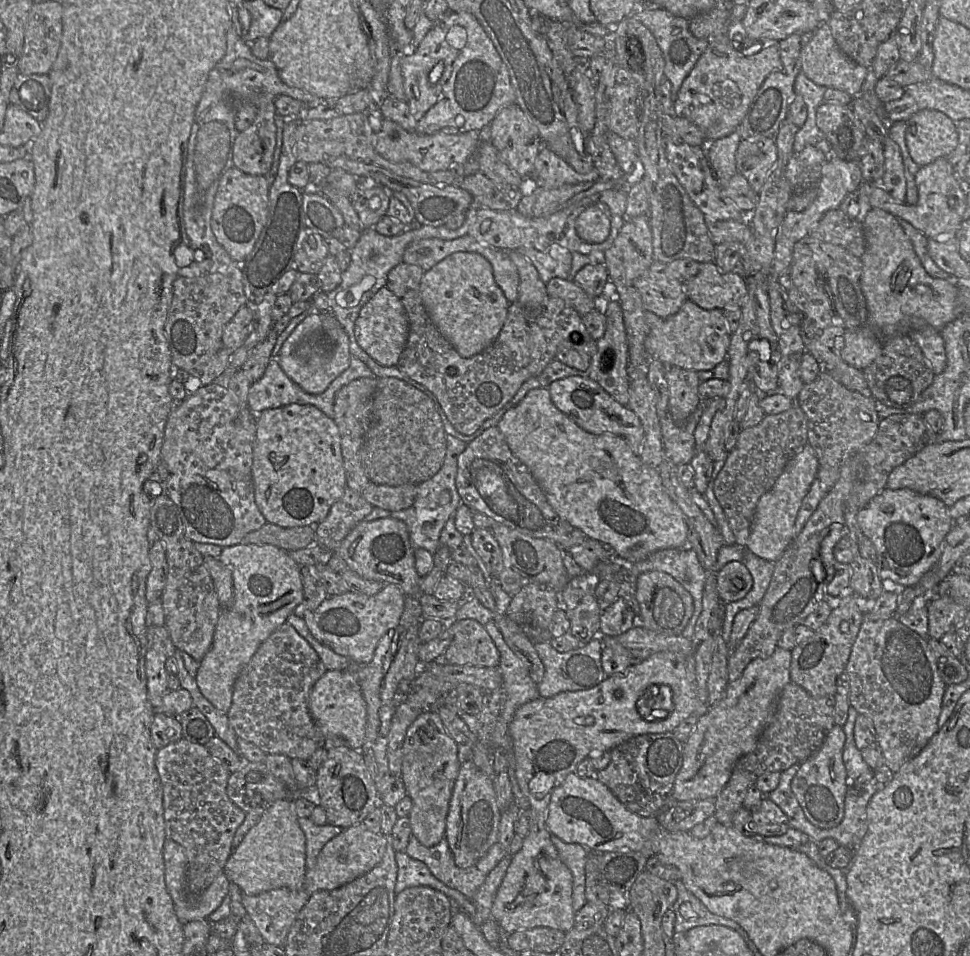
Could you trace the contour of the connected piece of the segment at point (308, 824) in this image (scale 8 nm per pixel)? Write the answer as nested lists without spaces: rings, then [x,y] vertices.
[[[298,818],[298,823],[305,834],[306,869],[312,869],[324,845],[344,829],[330,824],[319,826],[314,824],[310,818]]]

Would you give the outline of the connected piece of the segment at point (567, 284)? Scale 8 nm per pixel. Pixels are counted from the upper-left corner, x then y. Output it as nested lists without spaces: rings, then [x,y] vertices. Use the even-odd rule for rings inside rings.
[[[554,277],[546,283],[546,289],[548,296],[562,299],[580,315],[596,309],[595,298],[589,296],[573,279]]]

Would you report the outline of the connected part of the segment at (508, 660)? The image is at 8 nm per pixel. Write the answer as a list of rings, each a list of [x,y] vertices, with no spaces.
[[[494,620],[484,626],[500,654],[498,667],[503,676],[503,685],[497,691],[500,694],[501,717],[509,724],[520,706],[539,698],[540,695],[537,684],[533,682],[518,656],[507,645]]]

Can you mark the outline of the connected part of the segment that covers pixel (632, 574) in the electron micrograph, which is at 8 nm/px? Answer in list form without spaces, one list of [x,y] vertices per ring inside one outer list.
[[[689,541],[681,548],[668,548],[651,554],[648,558],[628,564],[628,582],[636,587],[637,577],[648,571],[662,571],[670,574],[690,592],[694,600],[694,612],[682,636],[692,639],[696,622],[703,608],[703,593],[707,572]]]

